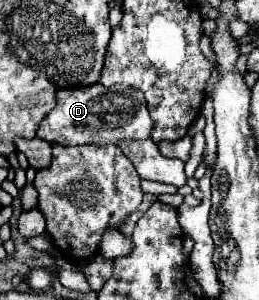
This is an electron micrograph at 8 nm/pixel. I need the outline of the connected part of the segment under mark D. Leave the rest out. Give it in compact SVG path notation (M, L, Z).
M101 84L77 88L77 90L59 90L55 96L55 108L45 114L41 126L37 128L37 138L47 142L59 142L65 146L77 144L117 144L121 138L149 138L151 118L145 106L145 98L139 90L117 84L105 88Z

